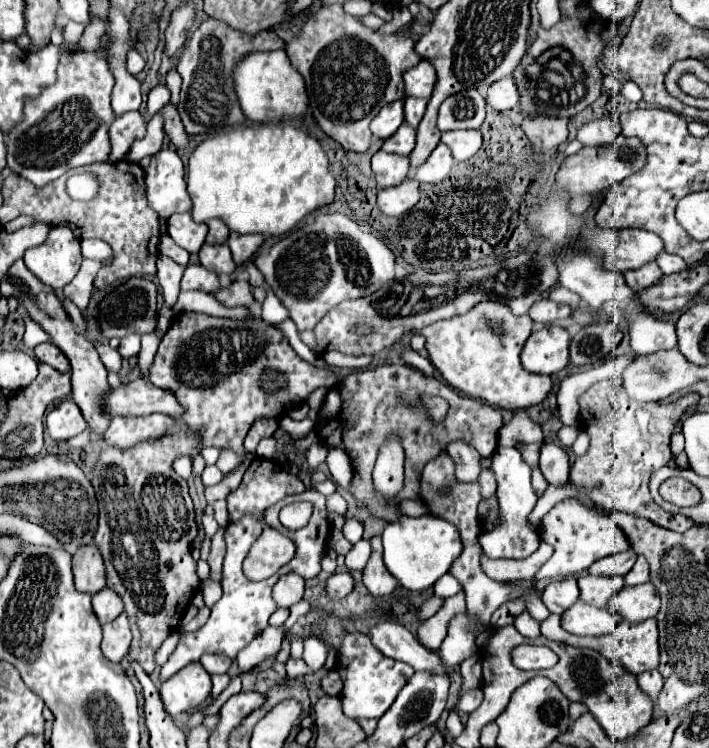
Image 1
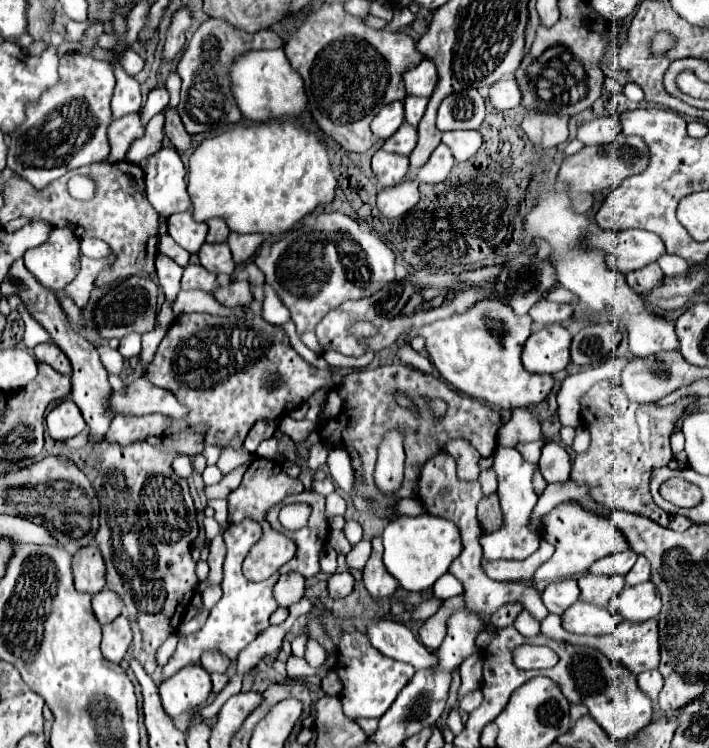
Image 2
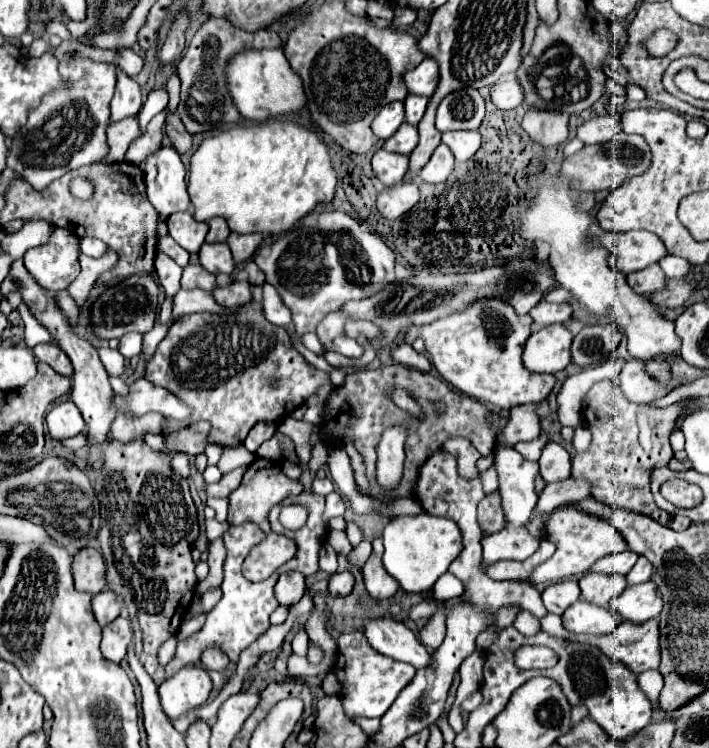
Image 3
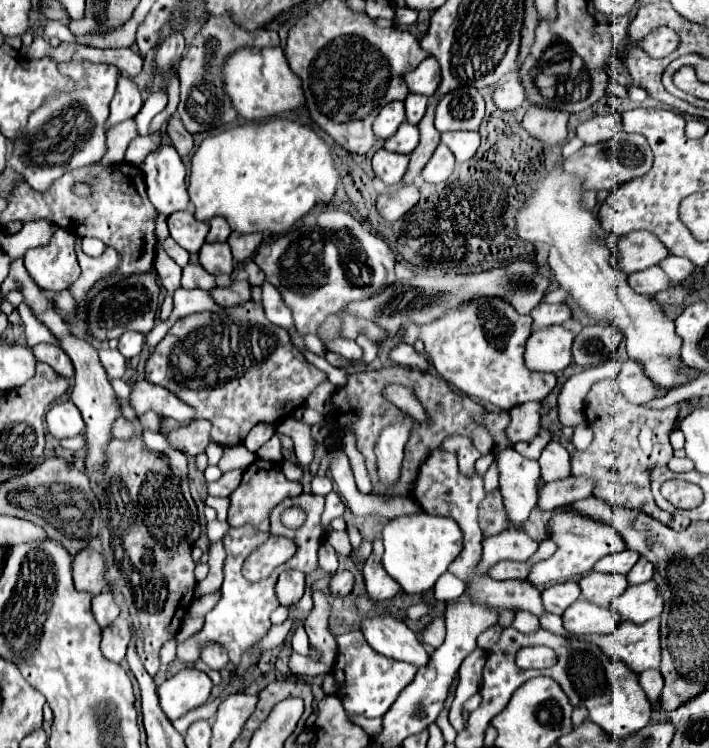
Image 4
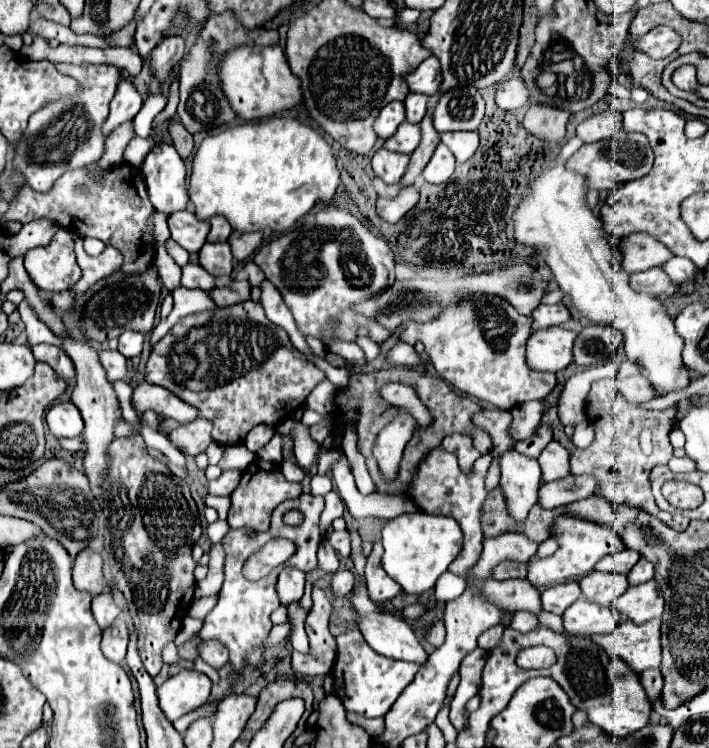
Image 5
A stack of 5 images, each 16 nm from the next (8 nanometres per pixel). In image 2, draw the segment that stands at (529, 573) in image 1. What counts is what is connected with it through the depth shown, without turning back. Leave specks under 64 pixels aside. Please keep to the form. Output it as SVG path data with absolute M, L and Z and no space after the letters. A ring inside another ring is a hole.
M544 540L540 542L540 548L528 556L526 560L490 560L486 562L486 558L482 558L484 564L484 572L492 578L492 580L500 580L500 582L508 582L508 580L530 580L536 572L538 566L542 566L550 556L554 554L552 544L546 544Z

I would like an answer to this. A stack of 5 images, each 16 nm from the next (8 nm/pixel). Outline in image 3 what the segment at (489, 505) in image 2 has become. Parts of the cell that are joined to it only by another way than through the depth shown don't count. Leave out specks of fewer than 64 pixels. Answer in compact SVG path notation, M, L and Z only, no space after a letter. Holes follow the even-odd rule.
M498 492L488 494L484 500L480 500L478 520L480 520L480 528L484 534L494 534L494 532L504 528L506 522L504 522L504 512L500 506Z

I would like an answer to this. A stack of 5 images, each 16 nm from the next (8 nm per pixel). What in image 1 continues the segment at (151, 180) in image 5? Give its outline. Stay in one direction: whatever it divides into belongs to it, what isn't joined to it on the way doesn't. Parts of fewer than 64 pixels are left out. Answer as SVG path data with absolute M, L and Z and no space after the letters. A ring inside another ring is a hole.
M160 150L146 168L146 200L162 220L192 208L186 192L184 166L174 150Z

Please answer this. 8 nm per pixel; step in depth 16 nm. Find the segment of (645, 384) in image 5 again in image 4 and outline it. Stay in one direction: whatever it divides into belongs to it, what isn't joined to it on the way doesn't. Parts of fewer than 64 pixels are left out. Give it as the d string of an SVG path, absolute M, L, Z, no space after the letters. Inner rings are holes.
M626 360L618 378L618 388L622 390L622 394L636 402L636 404L646 404L654 398L660 398L666 394L664 388L658 388L646 374L644 374L644 366L636 360Z

